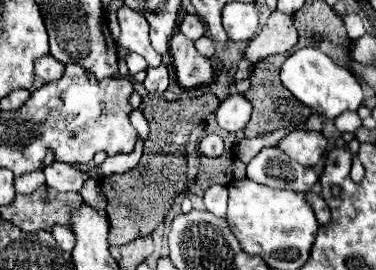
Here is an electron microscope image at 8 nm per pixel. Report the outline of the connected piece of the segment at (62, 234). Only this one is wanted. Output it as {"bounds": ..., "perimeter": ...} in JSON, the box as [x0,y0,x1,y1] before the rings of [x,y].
{"bounds":[52,225,74,251],"perimeter":[[[54,225],[52,235],[54,235],[56,243],[60,245],[60,249],[64,249],[64,251],[72,251],[72,249],[74,249],[74,233],[70,231],[70,227]]]}

